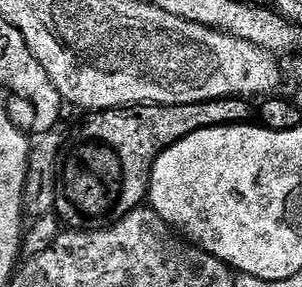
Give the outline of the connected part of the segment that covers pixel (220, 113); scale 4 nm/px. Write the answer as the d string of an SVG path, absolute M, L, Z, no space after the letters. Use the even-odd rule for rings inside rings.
M244 97L236 98L216 98L215 100L207 100L199 104L179 104L178 106L150 106L142 104L139 106L123 106L120 110L99 110L88 115L89 118L77 131L73 134L73 139L68 139L67 149L63 154L63 194L69 197L69 202L82 214L85 218L94 218L97 224L112 224L119 221L123 216L127 216L132 210L138 209L146 201L149 192L149 171L153 168L153 162L157 159L158 154L162 150L168 150L170 146L175 145L179 140L183 140L188 134L194 134L200 130L207 128L215 128L216 126L244 126L250 121L249 118L254 117L255 106L252 101L246 100Z

